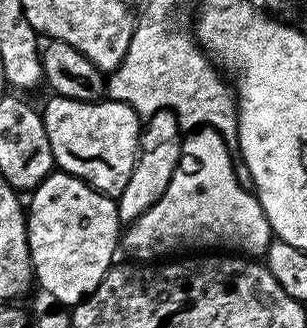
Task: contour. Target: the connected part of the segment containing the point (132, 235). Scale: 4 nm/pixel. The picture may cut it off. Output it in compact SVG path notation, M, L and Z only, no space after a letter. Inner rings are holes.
M196 128L185 133L182 141L182 149L180 150L180 162L176 166L176 170L172 174L172 182L168 182L168 190L164 190L164 194L160 198L160 202L156 202L148 210L144 210L144 214L140 214L140 218L133 220L128 227L121 233L120 244L124 249L126 248L127 257L133 258L138 262L158 262L163 258L173 257L175 254L182 254L185 248L194 248L199 244L199 249L202 250L229 250L234 254L241 254L246 258L262 258L266 255L266 248L272 239L270 231L270 223L264 214L264 210L260 206L257 195L245 183L244 185L238 181L239 169L236 167L235 157L228 150L228 146L224 142L224 138L214 128Z

